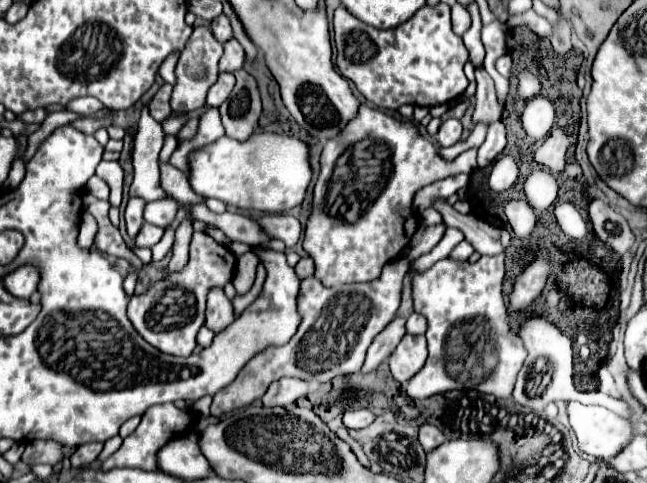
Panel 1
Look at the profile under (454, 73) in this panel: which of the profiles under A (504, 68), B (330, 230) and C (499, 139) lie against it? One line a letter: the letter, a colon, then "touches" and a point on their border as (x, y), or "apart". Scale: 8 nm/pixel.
A: apart
B: touches (375, 106)
C: apart

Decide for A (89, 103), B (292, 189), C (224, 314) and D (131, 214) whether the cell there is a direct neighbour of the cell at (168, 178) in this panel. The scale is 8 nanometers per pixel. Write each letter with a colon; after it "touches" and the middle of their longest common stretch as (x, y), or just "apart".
A: apart
B: touches (191, 188)
C: apart
D: apart

